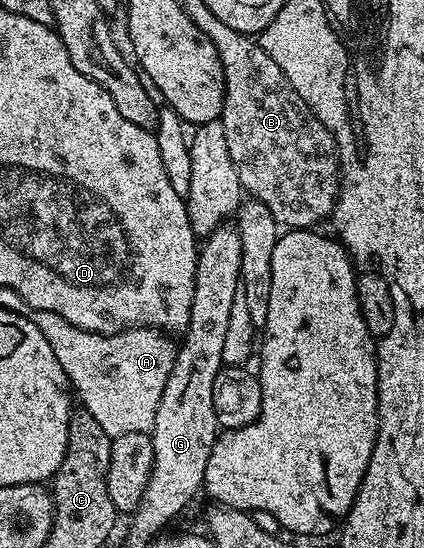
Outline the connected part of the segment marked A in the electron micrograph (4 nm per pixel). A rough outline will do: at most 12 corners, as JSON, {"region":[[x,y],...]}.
{"region":[[30,318],[108,435],[151,432],[177,344]]}

